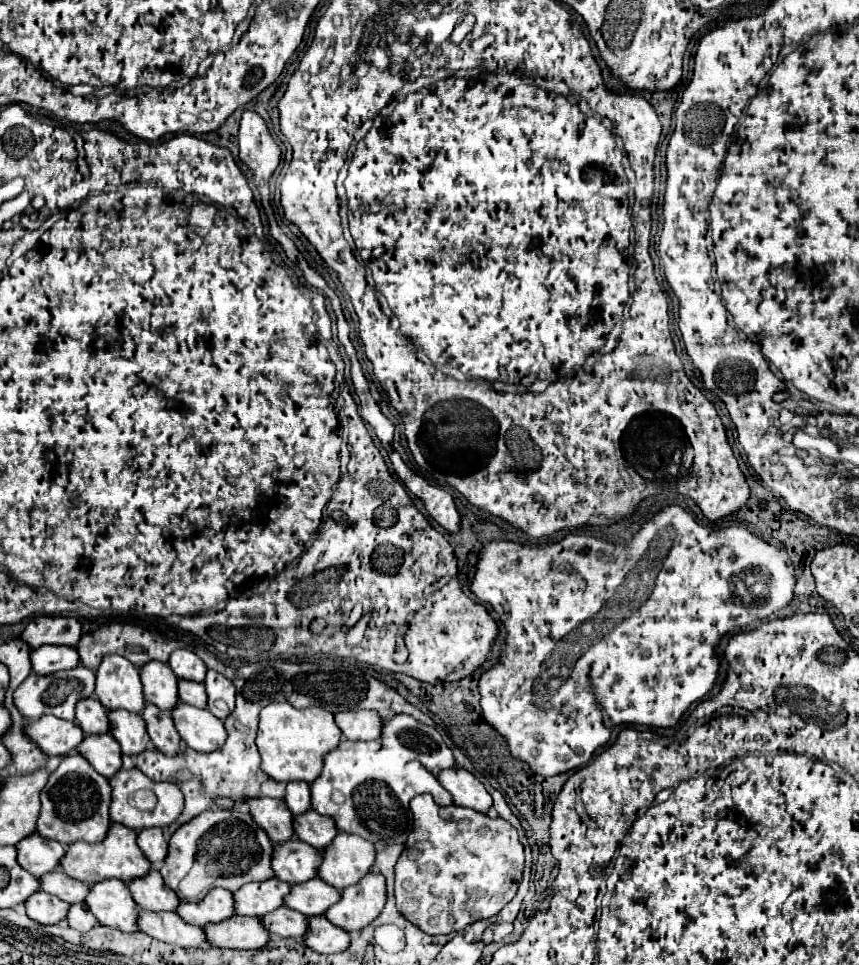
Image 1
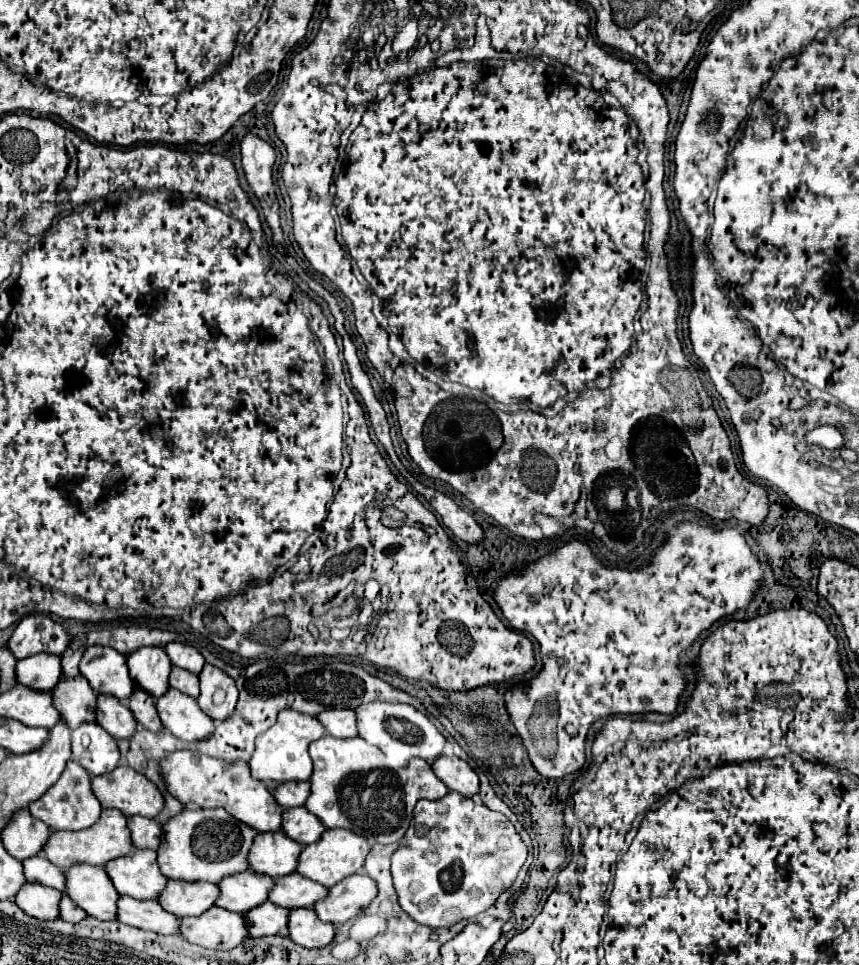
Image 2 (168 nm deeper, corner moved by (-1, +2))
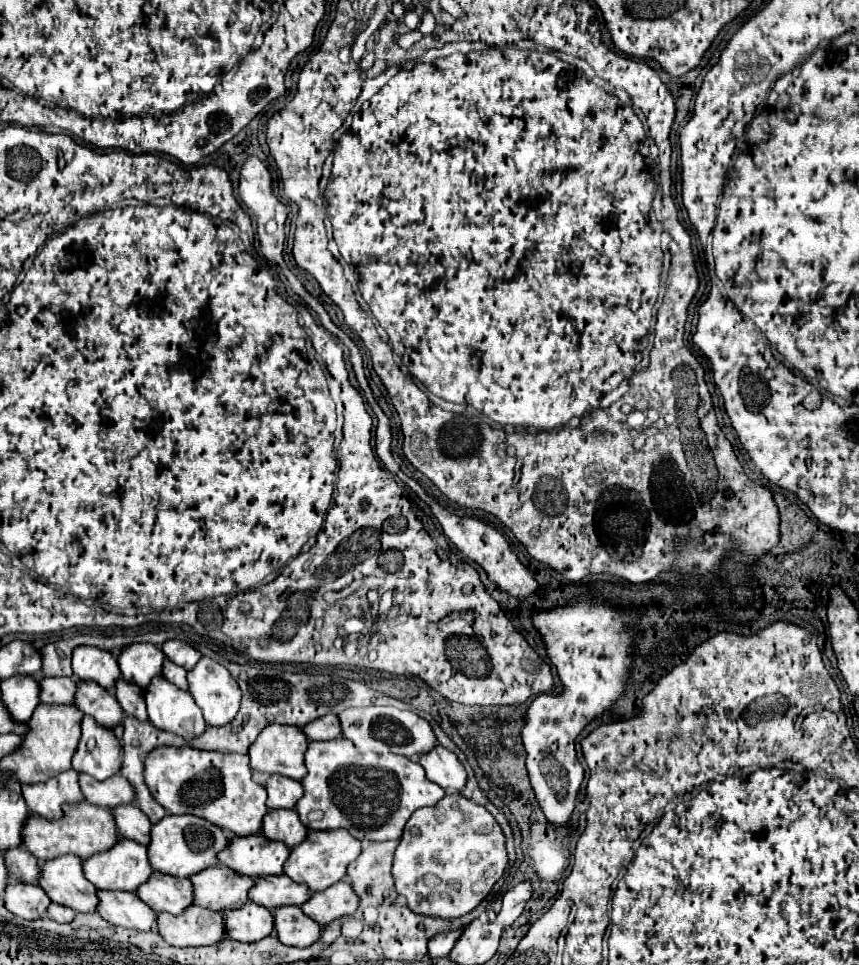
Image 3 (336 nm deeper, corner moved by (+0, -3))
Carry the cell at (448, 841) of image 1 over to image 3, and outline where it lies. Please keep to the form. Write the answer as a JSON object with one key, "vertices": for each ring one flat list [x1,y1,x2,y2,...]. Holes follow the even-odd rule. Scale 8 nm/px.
{"vertices":[[460,793,444,795,434,807,418,809,396,847,392,877,410,911,426,917,458,919,474,911,508,867,506,835,496,819]]}

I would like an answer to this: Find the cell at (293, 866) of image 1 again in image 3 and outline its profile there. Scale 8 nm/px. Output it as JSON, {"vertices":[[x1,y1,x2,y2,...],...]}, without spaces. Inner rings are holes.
{"vertices":[[262,833,250,837,234,837,228,849,218,853,220,863,254,879,282,875,288,857,290,849,282,845,282,841,270,841,262,837]]}

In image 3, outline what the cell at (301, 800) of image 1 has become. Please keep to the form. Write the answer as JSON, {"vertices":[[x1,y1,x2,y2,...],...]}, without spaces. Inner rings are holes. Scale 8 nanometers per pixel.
{"vertices":[[272,775,266,783,268,801,266,805,270,809,292,809,298,799,302,799,302,785,296,779]]}

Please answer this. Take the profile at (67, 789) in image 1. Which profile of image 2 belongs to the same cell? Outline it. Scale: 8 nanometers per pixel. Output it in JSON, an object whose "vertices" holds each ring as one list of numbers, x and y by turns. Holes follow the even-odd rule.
{"vertices":[[73,760,67,762,61,778,35,802,29,804,29,810,35,818,43,820,51,830,83,830,95,824,101,814,101,804,91,792,91,776,79,768]]}

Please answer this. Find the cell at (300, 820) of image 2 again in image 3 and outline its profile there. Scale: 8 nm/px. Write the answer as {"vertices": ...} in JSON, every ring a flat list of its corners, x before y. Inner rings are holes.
{"vertices":[[272,809,266,813,262,833,272,841,282,841,288,847,296,847,308,837,308,829,302,825,294,809]]}

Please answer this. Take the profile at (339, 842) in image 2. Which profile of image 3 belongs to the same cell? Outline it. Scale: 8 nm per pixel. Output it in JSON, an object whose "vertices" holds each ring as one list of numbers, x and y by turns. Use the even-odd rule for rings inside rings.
{"vertices":[[346,829,336,831,310,831,308,839,290,851,290,857,284,865,284,873,296,883,308,885,310,891,324,891,330,885,346,877,348,865,360,855,360,841,352,837]]}

